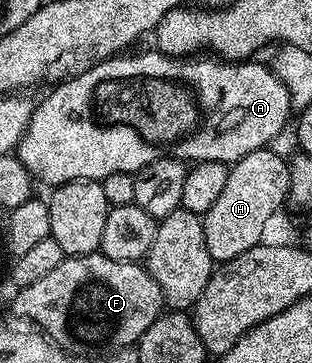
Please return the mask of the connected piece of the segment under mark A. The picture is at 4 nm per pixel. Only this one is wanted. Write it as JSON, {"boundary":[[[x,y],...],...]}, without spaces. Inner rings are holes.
{"boundary":[[[158,51],[151,53],[135,53],[132,57],[128,55],[116,55],[108,57],[106,61],[99,62],[91,68],[78,73],[75,77],[68,77],[67,80],[58,82],[55,89],[40,105],[34,106],[31,122],[23,133],[17,146],[17,156],[30,171],[36,182],[44,181],[47,187],[64,185],[70,181],[98,181],[118,173],[136,174],[144,169],[149,163],[153,163],[162,157],[176,157],[179,161],[194,163],[196,161],[226,161],[234,163],[240,161],[245,155],[249,155],[258,149],[266,149],[272,144],[271,140],[282,131],[287,125],[287,120],[293,117],[289,91],[281,79],[266,64],[258,65],[258,60],[248,59],[245,61],[225,61],[222,59],[210,59],[211,61],[191,61],[182,57],[166,57]]]}

